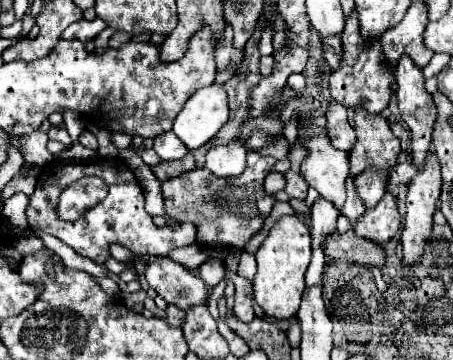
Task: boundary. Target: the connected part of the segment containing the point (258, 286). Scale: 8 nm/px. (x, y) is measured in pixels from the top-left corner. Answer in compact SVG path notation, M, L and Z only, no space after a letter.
M280 216L280 220L272 226L268 238L256 252L258 272L252 280L254 284L254 300L266 312L266 316L274 318L292 318L300 306L300 298L304 292L304 274L310 264L310 232L308 226L296 216Z

